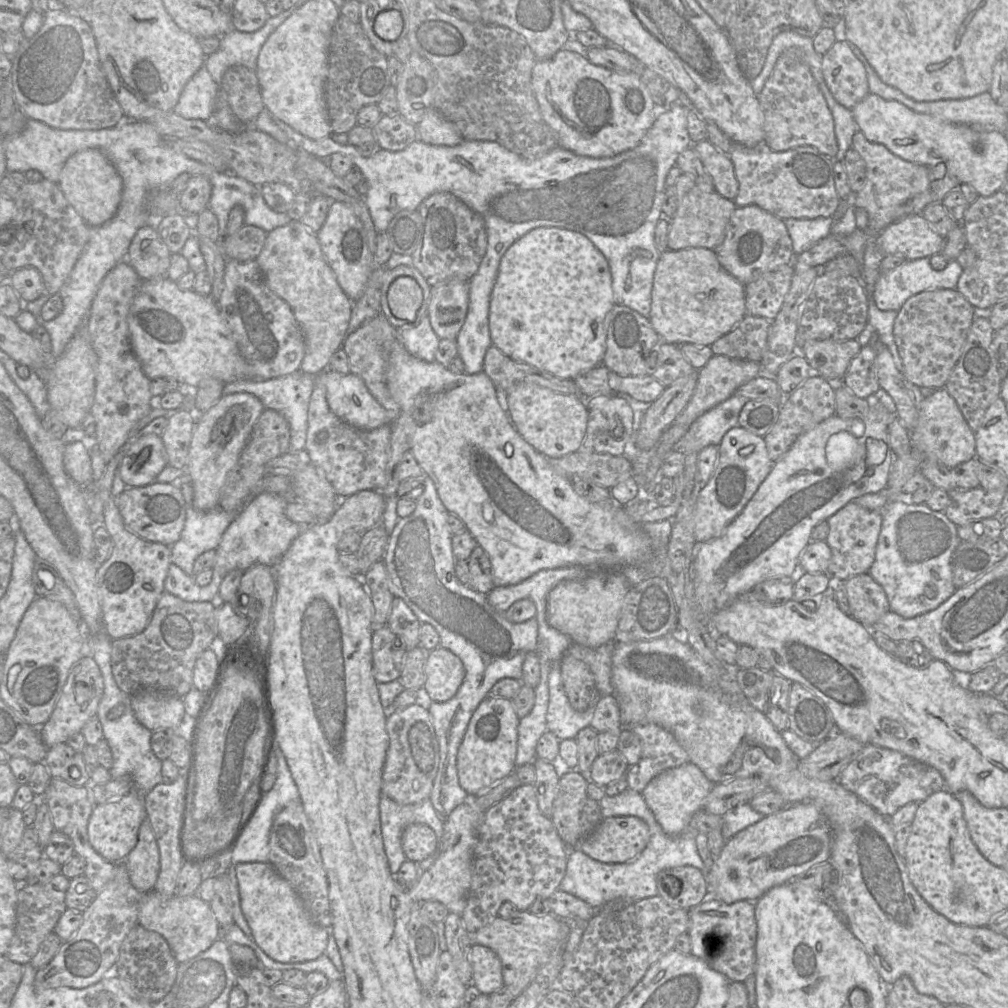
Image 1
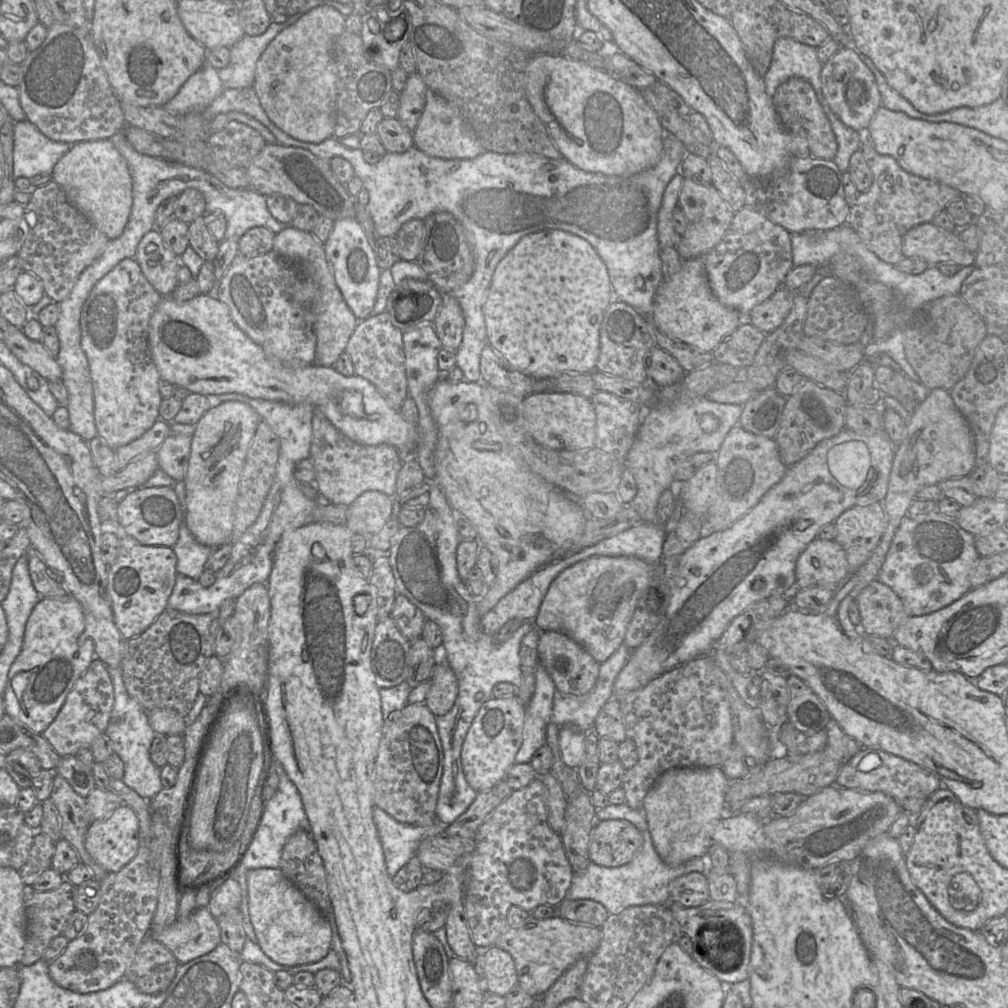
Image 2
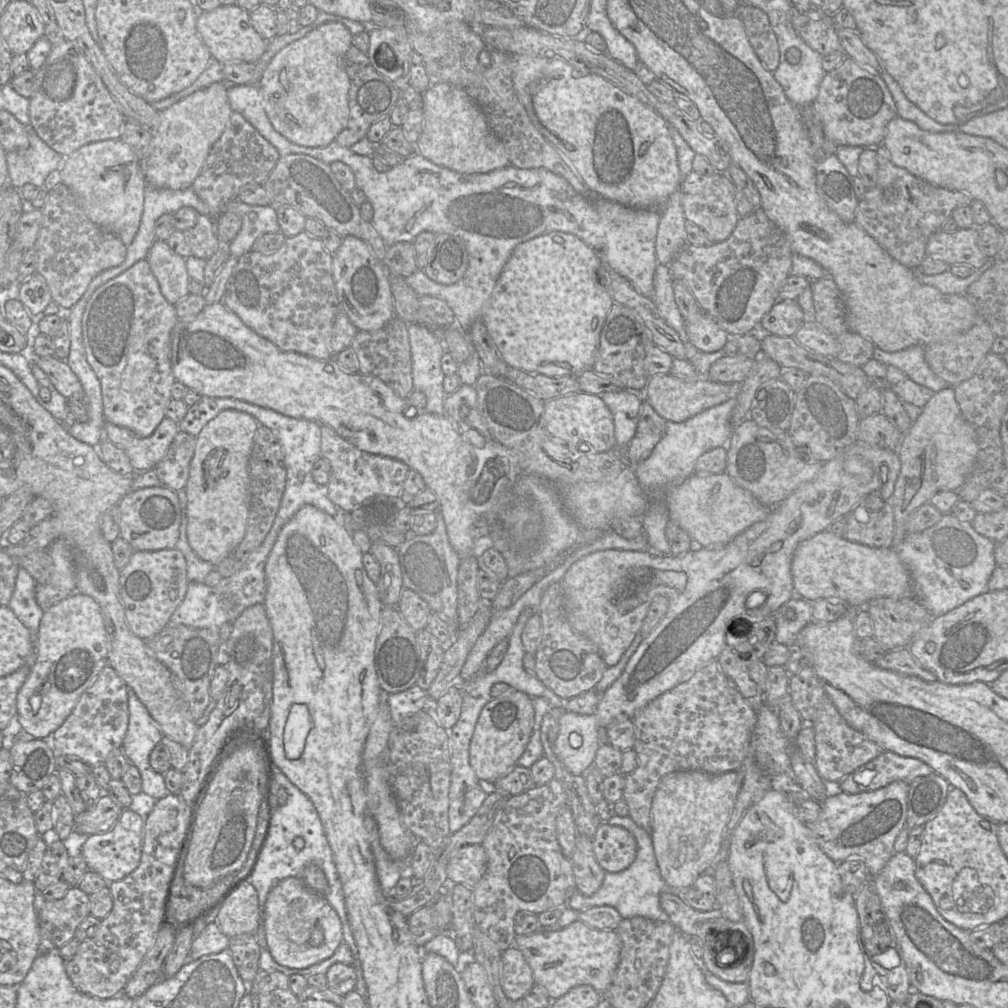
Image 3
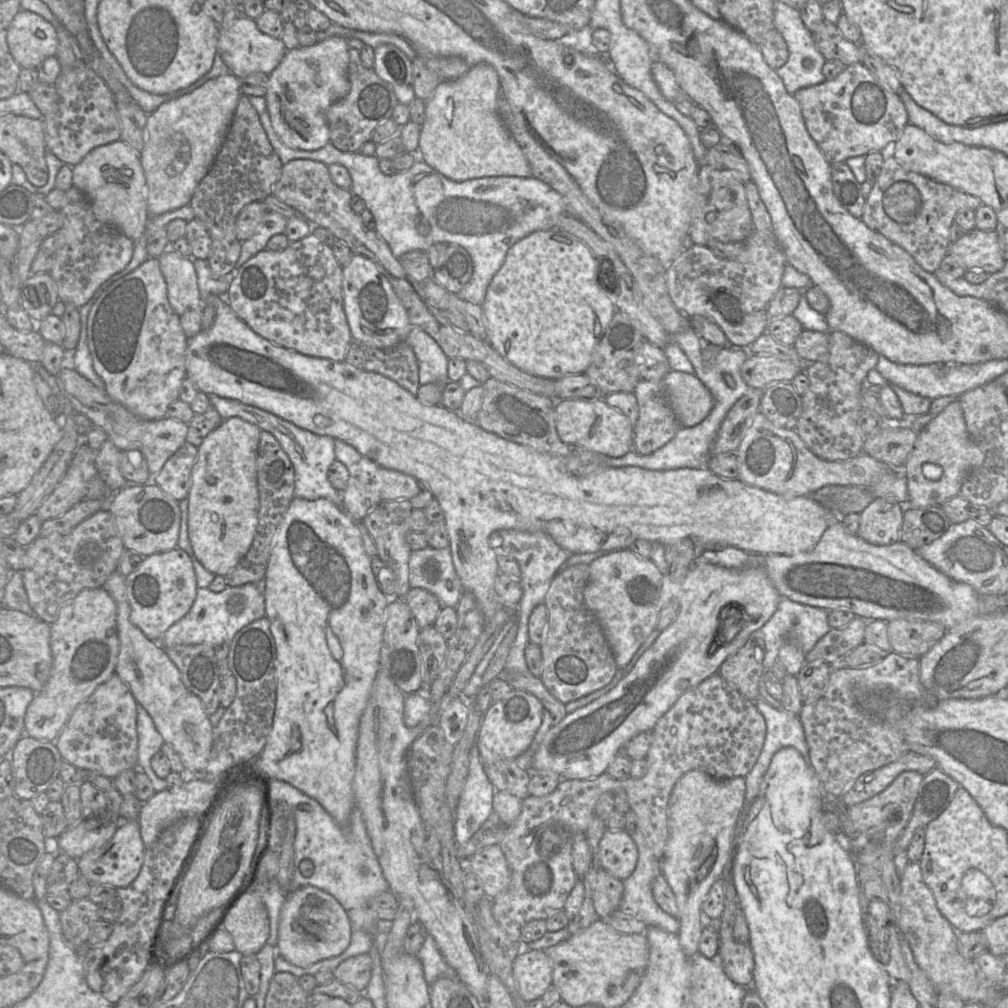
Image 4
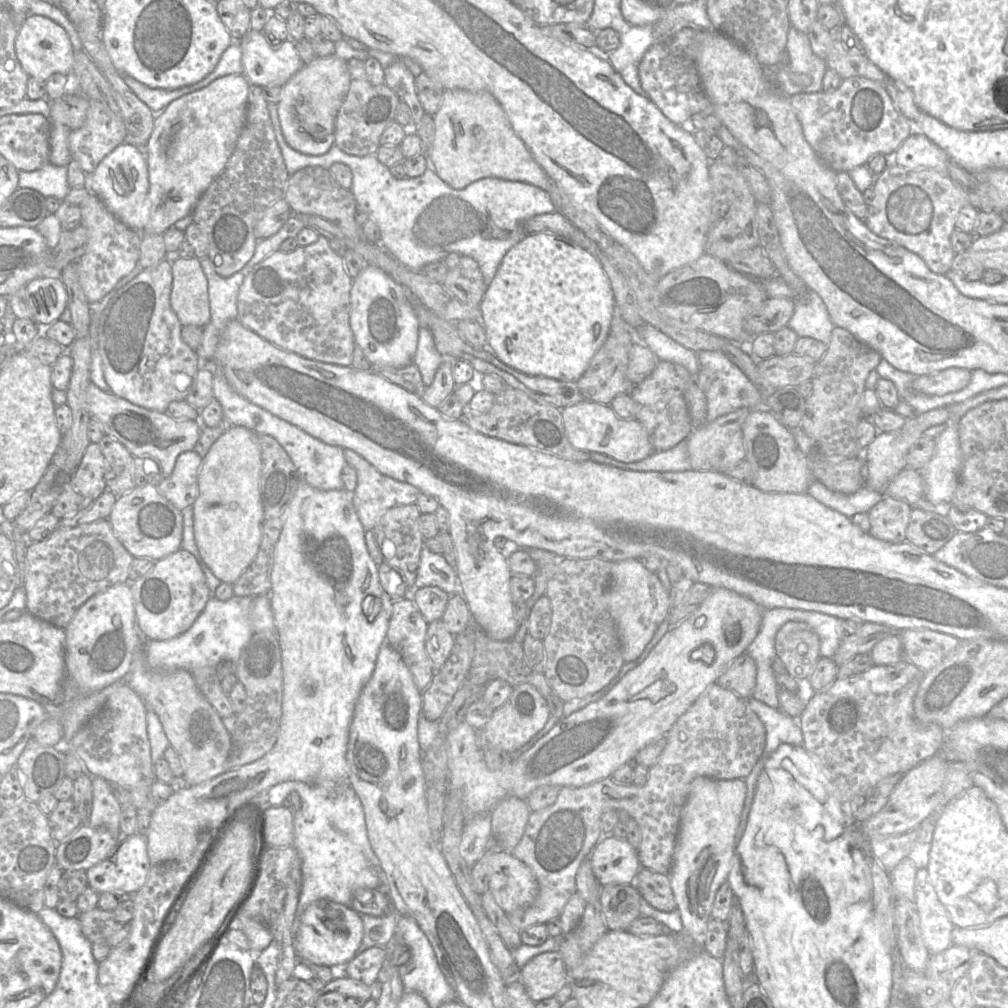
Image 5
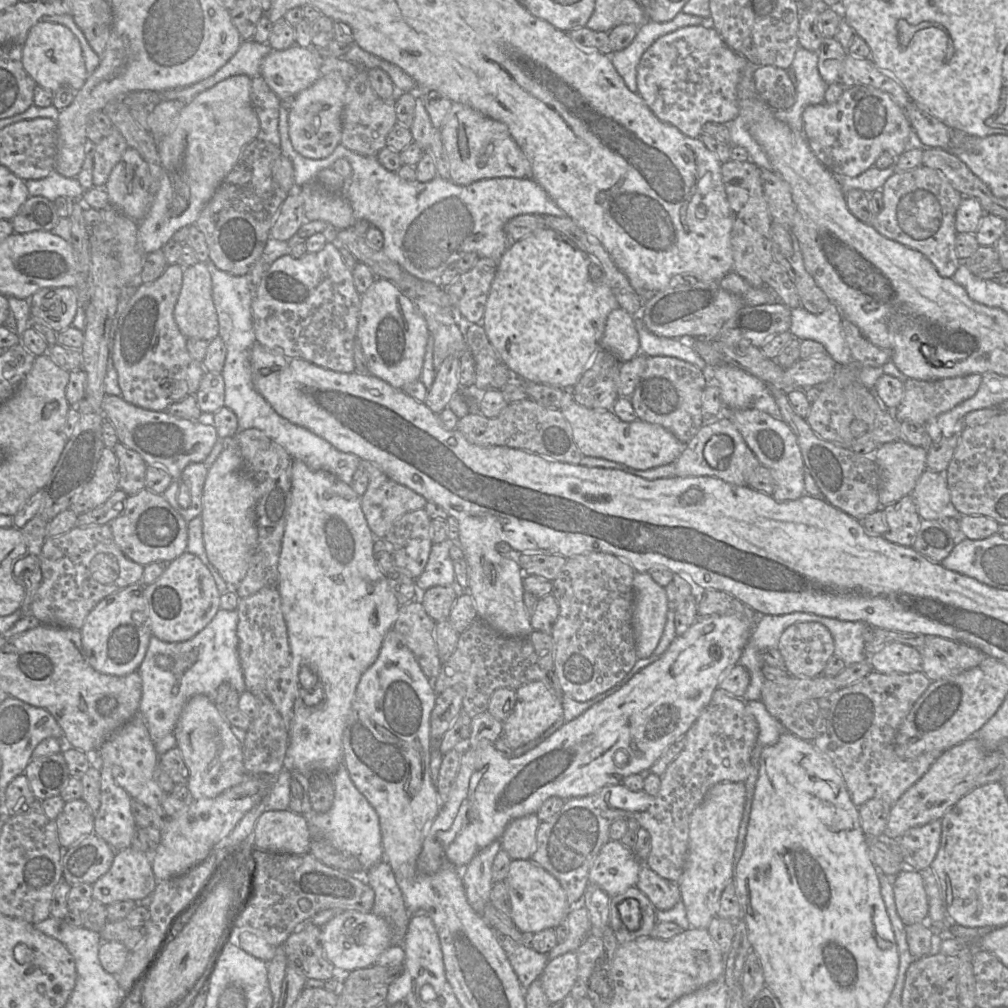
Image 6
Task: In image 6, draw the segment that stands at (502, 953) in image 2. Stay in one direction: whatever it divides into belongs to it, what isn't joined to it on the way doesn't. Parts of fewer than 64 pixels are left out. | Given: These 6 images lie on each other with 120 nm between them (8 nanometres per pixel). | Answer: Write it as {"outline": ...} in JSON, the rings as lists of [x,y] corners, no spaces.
{"outline":[[[568,952],[549,961],[538,979],[550,1003],[564,999],[578,980],[576,953]]]}

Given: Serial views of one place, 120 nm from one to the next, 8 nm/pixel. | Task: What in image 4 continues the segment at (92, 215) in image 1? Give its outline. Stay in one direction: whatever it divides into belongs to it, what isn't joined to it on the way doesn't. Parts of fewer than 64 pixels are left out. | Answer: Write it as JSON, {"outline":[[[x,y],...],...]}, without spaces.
{"outline":[[[120,139],[94,148],[80,163],[73,166],[72,173],[73,186],[85,193],[91,202],[95,217],[101,223],[117,228],[133,241],[138,240],[144,234],[149,218],[148,186],[139,151]]]}

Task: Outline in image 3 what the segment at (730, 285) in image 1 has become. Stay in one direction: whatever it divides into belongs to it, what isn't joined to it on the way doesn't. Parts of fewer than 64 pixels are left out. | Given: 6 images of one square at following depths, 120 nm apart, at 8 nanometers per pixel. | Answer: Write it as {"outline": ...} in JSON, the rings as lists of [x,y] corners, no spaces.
{"outline":[[[706,313],[696,321],[686,321],[686,332],[690,343],[706,353],[722,350],[729,338],[728,333]]]}

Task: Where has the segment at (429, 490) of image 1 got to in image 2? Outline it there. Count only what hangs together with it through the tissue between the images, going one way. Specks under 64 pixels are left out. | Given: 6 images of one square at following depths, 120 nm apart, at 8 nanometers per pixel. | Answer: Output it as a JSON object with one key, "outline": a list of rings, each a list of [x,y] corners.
{"outline":[[[430,482],[430,499],[424,508],[424,519],[414,527],[401,526],[391,539],[388,551],[390,566],[395,579],[395,589],[419,608],[426,619],[438,624],[442,631],[442,643],[446,648],[447,662],[458,680],[458,694],[448,713],[436,717],[439,737],[444,752],[444,767],[436,805],[438,821],[450,825],[461,816],[475,800],[478,792],[467,783],[461,750],[467,732],[484,702],[493,698],[492,689],[499,682],[519,687],[522,683],[520,645],[523,637],[535,627],[533,621],[525,621],[503,643],[495,643],[495,636],[484,633],[476,598],[458,574],[456,551],[460,535],[456,529],[455,514],[440,486]]]}

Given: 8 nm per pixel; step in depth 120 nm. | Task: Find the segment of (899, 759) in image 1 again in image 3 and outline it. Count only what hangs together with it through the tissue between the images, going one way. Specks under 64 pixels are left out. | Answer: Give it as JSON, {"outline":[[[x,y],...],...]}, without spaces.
{"outline":[[[884,751],[844,777],[837,783],[837,788],[849,794],[857,794],[877,790],[898,780],[911,784],[916,778],[933,772],[929,765],[917,758]]]}

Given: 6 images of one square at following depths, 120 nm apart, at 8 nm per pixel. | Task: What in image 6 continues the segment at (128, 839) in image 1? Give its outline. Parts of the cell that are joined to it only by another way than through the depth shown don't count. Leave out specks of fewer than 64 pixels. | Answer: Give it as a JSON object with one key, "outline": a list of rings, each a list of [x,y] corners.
{"outline":[[[133,847],[115,851],[109,870],[92,884],[92,897],[103,905],[148,898],[156,887],[151,859]]]}

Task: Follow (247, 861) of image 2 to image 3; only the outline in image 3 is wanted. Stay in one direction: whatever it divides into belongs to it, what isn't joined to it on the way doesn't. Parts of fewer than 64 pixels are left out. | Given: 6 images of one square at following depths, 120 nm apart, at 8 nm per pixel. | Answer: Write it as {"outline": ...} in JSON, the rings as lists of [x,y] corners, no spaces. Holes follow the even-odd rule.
{"outline":[[[276,770],[274,776],[276,783],[287,792],[288,798],[285,804],[279,805],[275,810],[268,811],[269,826],[265,840],[256,861],[243,879],[255,888],[258,895],[260,915],[259,926],[255,933],[256,942],[261,948],[267,949],[263,911],[267,896],[271,889],[280,881],[288,877],[301,878],[304,868],[309,864],[314,864],[321,868],[325,874],[328,882],[325,898],[341,920],[343,942],[350,947],[355,956],[356,944],[349,925],[342,884],[333,860],[332,850],[328,844],[318,813],[310,799],[280,770]],[[296,837],[300,837],[304,841],[304,847],[301,850],[294,847],[293,840]]]}

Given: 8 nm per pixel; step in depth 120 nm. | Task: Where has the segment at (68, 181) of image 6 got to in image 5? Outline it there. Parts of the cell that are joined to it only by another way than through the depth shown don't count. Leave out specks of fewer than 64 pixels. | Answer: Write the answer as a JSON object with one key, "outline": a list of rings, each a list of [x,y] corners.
{"outline":[[[49,162],[37,171],[18,171],[18,187],[30,188],[38,191],[45,198],[55,197],[63,201],[70,190],[67,167],[55,166]]]}

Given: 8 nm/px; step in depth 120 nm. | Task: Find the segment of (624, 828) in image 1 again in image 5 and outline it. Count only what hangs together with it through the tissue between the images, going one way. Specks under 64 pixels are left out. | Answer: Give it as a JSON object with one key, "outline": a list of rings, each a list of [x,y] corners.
{"outline":[[[603,835],[590,855],[592,870],[602,886],[631,884],[641,863],[637,850],[627,840]]]}

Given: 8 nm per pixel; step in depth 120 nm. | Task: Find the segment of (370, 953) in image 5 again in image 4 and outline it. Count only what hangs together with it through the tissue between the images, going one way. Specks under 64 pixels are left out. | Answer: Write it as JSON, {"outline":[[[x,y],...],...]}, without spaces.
{"outline":[[[370,953],[351,957],[333,970],[334,979],[364,992],[371,978],[372,963]]]}

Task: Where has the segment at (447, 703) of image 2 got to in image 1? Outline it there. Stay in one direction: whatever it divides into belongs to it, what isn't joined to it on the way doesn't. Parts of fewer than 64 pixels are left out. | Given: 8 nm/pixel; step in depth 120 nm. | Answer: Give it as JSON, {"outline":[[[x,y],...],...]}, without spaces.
{"outline":[[[440,646],[429,651],[425,663],[426,681],[423,688],[432,702],[446,702],[459,689],[465,670],[461,660]]]}

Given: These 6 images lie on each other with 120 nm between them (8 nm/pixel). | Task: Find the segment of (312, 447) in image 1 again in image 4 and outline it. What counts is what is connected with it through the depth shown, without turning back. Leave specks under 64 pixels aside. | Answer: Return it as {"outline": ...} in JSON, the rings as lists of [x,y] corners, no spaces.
{"outline":[[[335,439],[334,452],[336,460],[344,464],[349,472],[347,486],[342,491],[343,507],[357,522],[381,502],[410,500],[419,492],[420,482],[416,478],[378,465],[342,440]]]}

